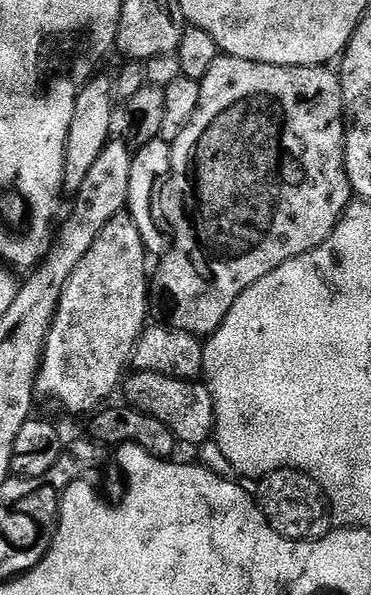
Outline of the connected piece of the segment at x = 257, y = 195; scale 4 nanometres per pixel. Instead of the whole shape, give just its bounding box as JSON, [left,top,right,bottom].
[151,54,354,337]

